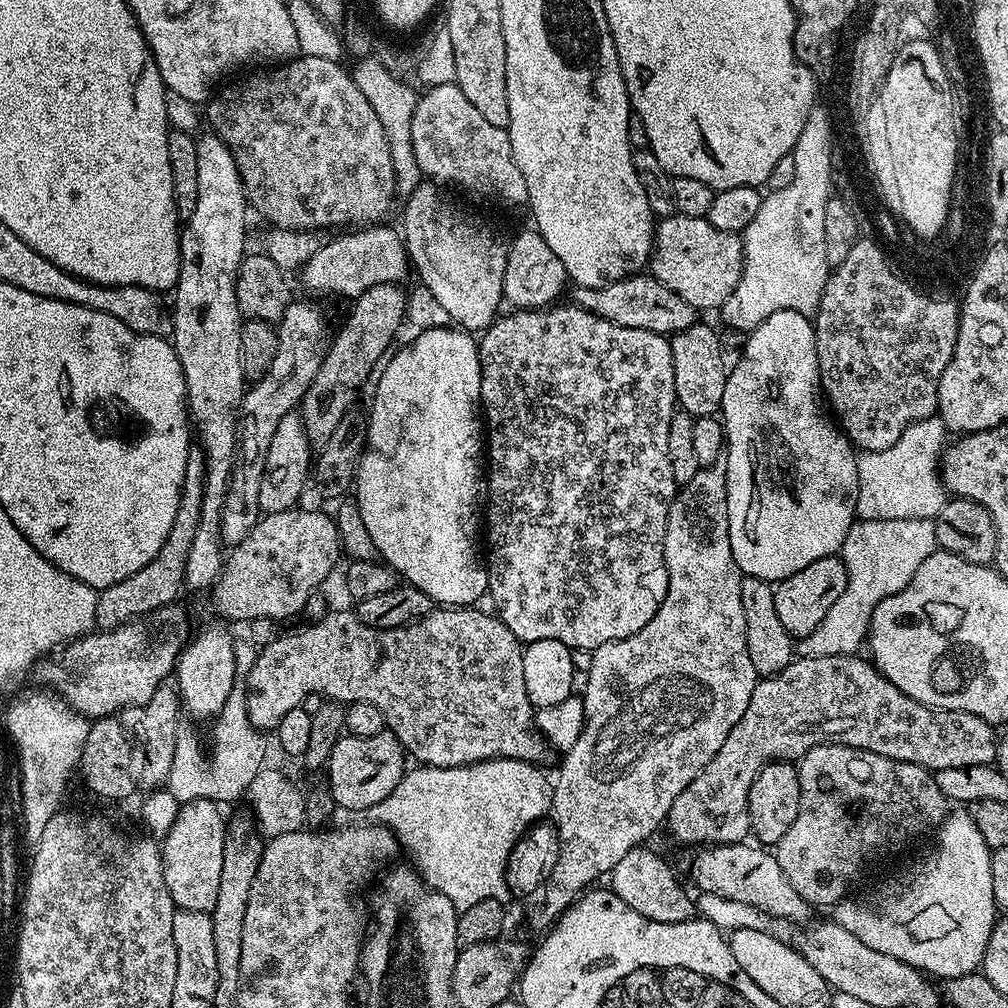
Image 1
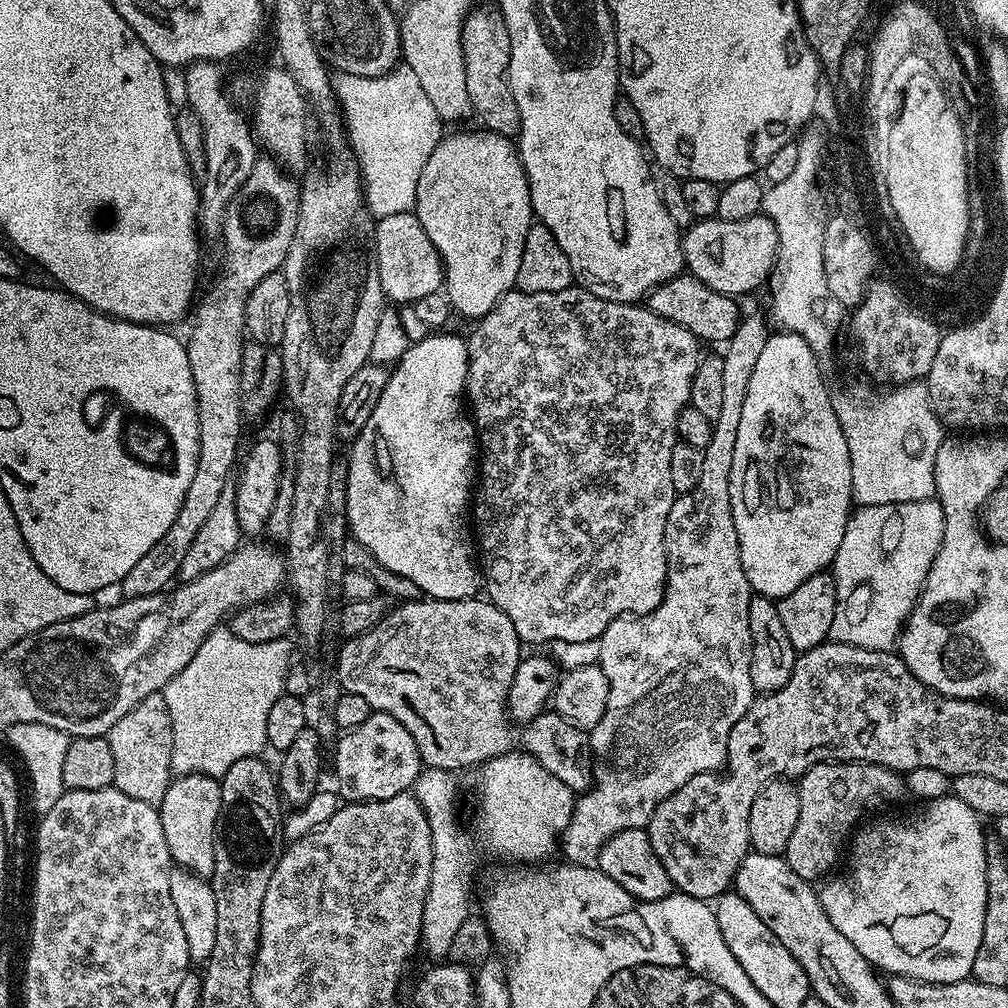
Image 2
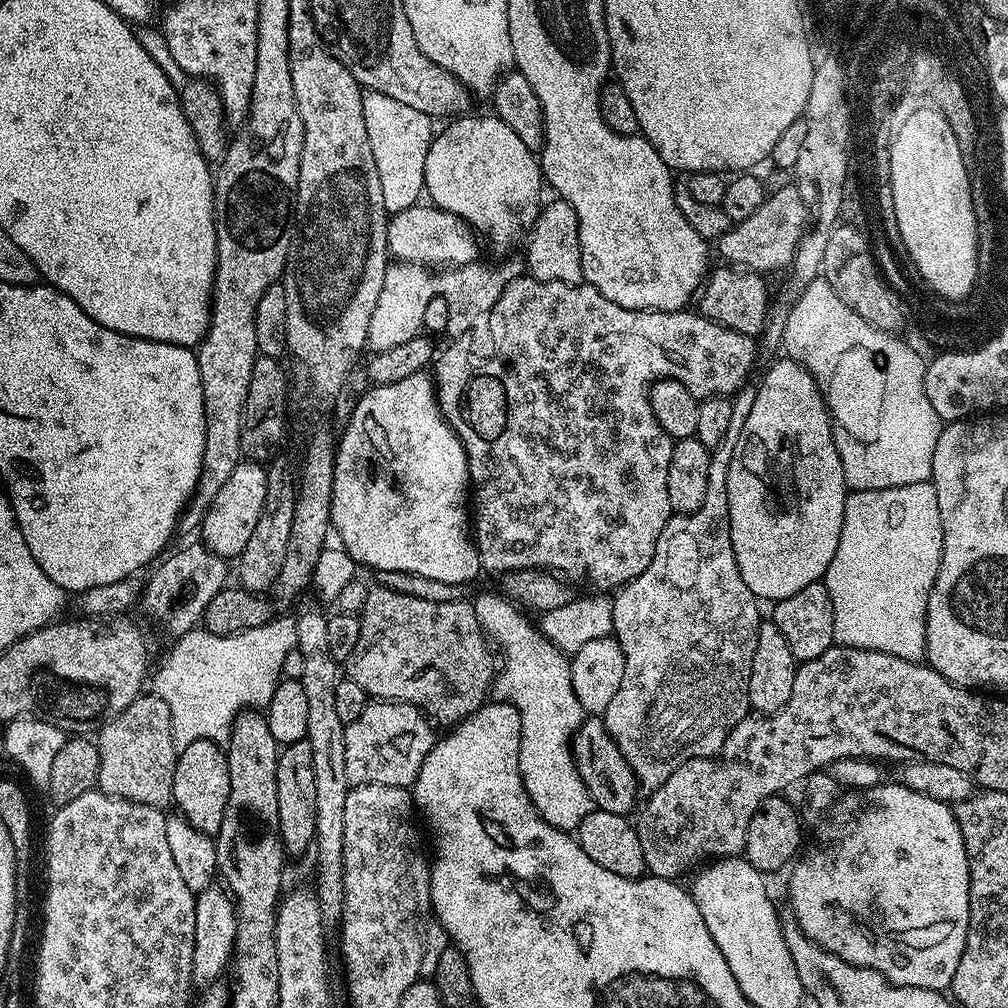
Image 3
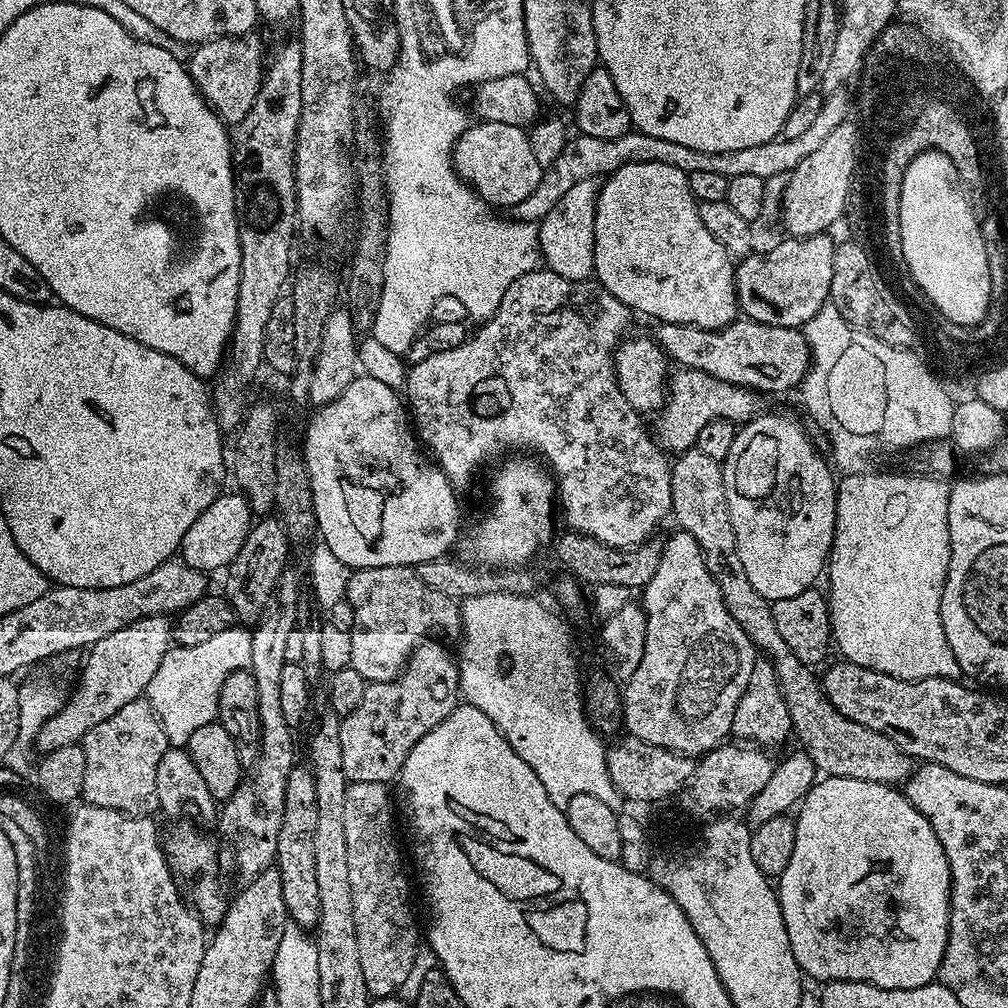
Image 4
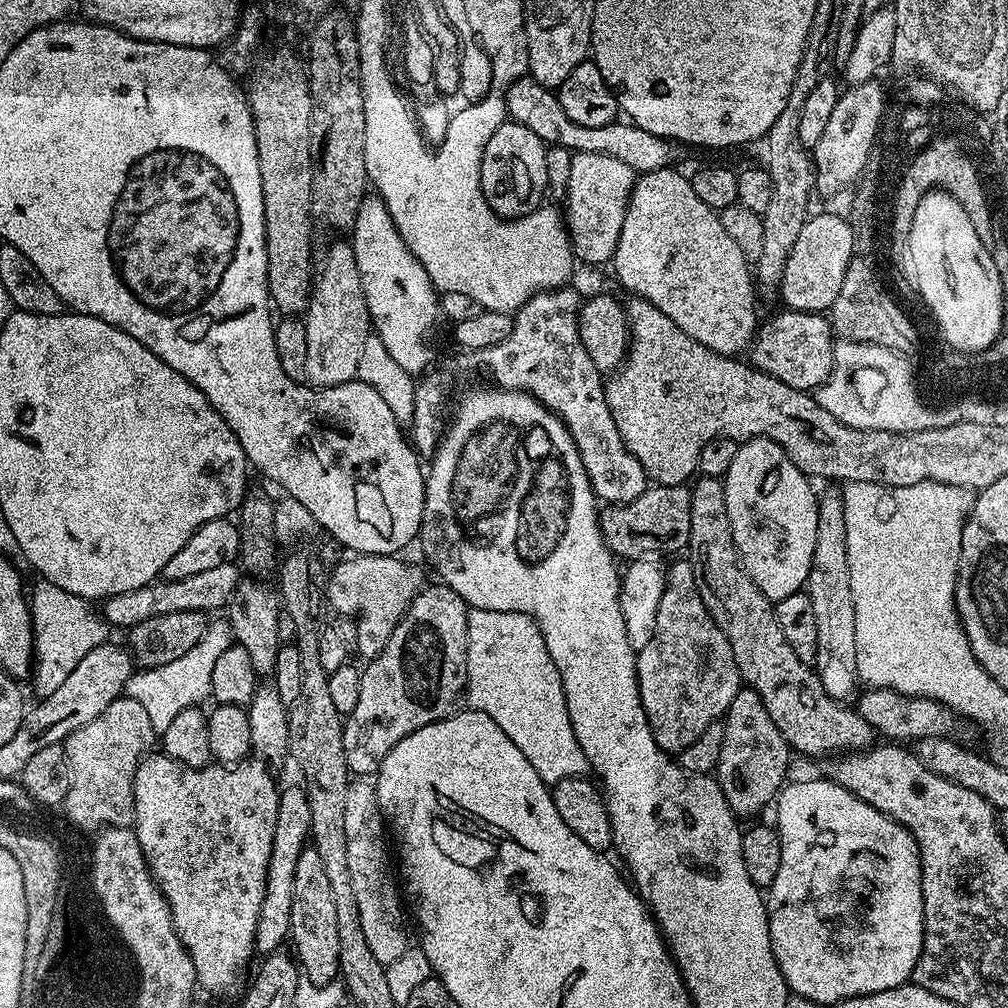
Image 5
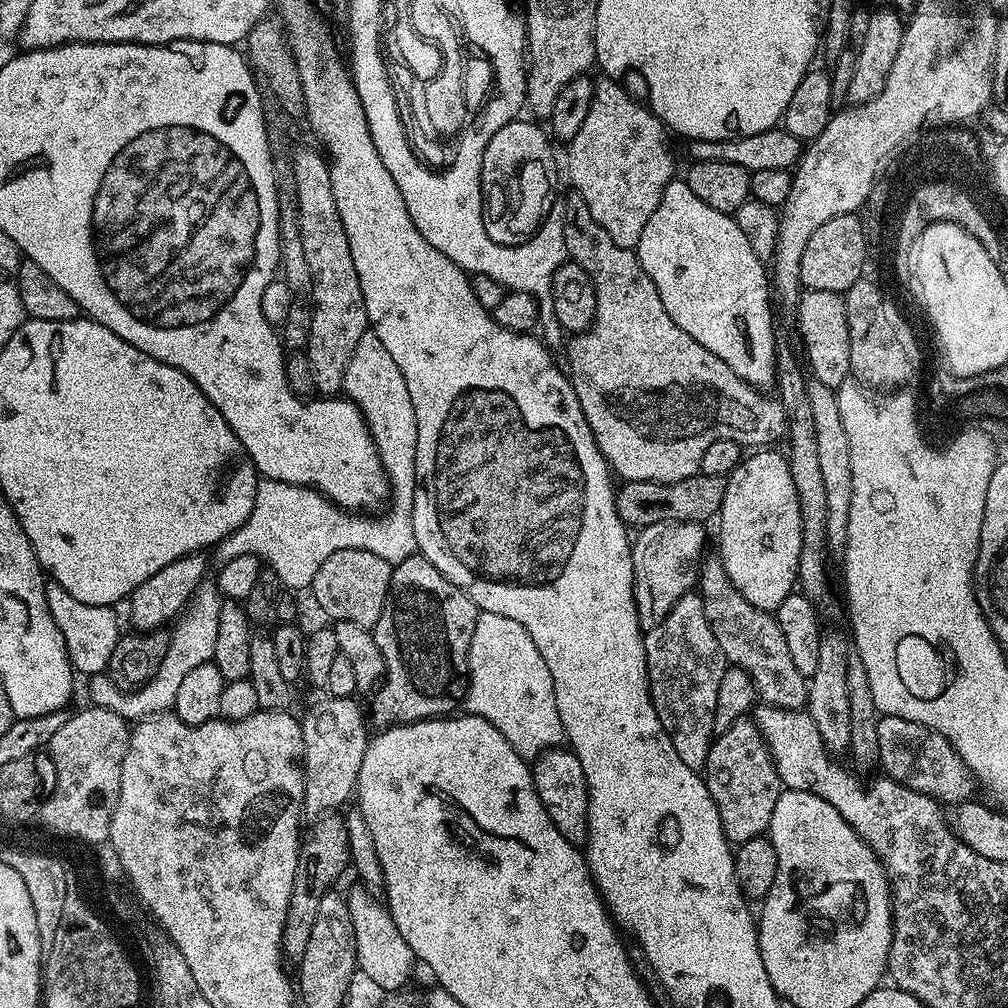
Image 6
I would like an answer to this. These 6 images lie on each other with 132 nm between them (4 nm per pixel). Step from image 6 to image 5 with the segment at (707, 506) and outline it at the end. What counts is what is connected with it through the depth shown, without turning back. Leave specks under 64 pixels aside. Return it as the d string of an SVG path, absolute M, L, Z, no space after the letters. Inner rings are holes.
M653 483L634 502L625 504L609 504L599 509L600 532L604 535L606 546L612 555L624 562L641 559L642 554L660 554L656 552L683 553L688 546L690 538L690 498L691 487L683 484L658 484Z

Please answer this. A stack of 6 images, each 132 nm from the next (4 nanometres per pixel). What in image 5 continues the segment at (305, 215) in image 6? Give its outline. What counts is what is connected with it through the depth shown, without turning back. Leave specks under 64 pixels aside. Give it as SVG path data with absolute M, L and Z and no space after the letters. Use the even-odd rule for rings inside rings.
M336 238L324 253L314 260L312 297L303 317L306 326L306 374L307 383L317 388L333 388L357 379L358 358L362 358L362 346L370 334L370 317L366 298L362 294L362 278L358 274L358 262L354 262L354 250L344 238Z

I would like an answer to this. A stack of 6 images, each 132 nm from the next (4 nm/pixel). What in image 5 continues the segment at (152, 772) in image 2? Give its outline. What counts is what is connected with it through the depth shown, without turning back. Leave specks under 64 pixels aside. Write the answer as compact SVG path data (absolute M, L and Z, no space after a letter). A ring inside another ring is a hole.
M121 694L94 722L78 726L63 742L73 773L72 793L68 797L68 811L80 824L99 824L122 828L133 823L132 787L134 774L140 761L144 759L152 739L158 734L150 726L146 709L134 698Z

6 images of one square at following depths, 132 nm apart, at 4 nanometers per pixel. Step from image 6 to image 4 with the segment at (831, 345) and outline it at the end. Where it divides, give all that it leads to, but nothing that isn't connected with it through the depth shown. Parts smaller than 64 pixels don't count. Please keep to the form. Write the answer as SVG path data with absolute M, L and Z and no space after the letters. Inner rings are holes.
M737 318L724 328L699 328L693 324L660 324L654 332L661 348L677 365L702 370L722 382L751 388L761 394L799 389L812 367L812 351L803 331L786 326L770 326L747 318Z

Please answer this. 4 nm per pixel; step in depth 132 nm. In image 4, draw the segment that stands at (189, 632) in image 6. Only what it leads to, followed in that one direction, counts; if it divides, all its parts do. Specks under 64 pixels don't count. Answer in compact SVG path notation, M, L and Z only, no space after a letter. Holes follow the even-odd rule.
M233 626L214 634L198 646L173 646L162 658L162 666L150 678L146 699L160 719L169 745L187 745L190 734L217 719L218 698L222 682L250 662L251 631L244 626Z

